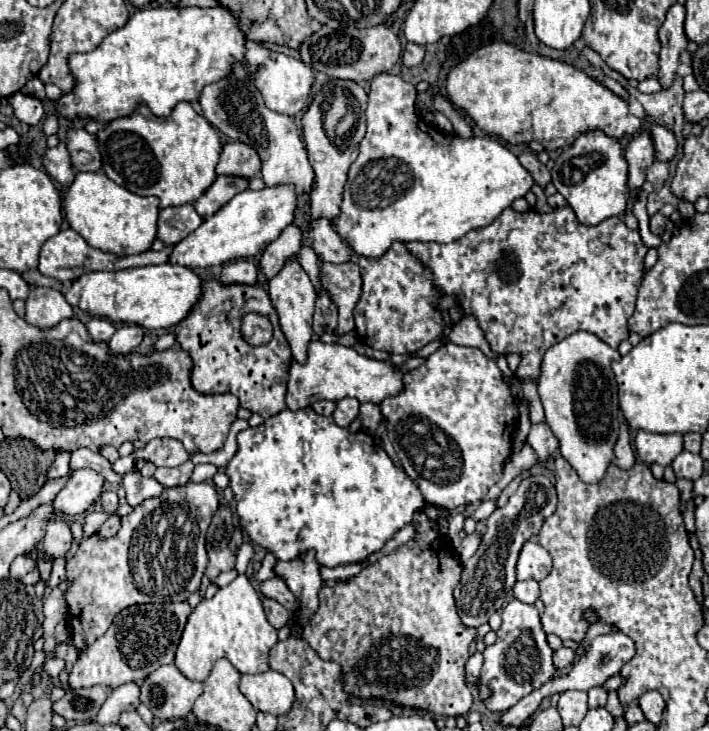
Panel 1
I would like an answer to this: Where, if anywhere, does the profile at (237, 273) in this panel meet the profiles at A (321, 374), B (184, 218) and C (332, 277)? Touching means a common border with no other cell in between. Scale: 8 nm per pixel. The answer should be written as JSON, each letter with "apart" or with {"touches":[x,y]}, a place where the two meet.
{"A":"apart","B":"apart","C":"apart"}

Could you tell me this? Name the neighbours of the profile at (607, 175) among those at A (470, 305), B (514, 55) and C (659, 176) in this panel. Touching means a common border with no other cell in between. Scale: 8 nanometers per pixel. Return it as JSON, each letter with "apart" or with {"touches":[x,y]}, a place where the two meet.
{"A":{"touches":[589,225]},"B":{"touches":[590,132]},"C":"apart"}

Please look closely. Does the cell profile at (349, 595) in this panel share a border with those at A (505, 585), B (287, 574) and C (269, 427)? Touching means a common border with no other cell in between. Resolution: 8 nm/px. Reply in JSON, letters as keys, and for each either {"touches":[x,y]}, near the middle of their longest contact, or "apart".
{"A":{"touches":[455,604]},"B":{"touches":[318,603]},"C":{"touches":[415,514]}}

